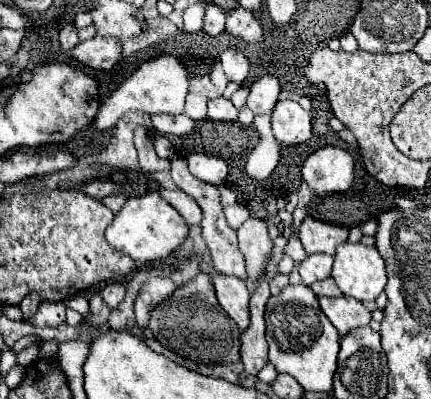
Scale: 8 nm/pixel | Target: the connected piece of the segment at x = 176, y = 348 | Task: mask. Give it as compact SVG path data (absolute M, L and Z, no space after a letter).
M207 272L197 274L193 280L179 286L167 300L157 304L151 310L149 330L165 348L193 362L213 364L239 360L239 328L219 306L211 276Z

